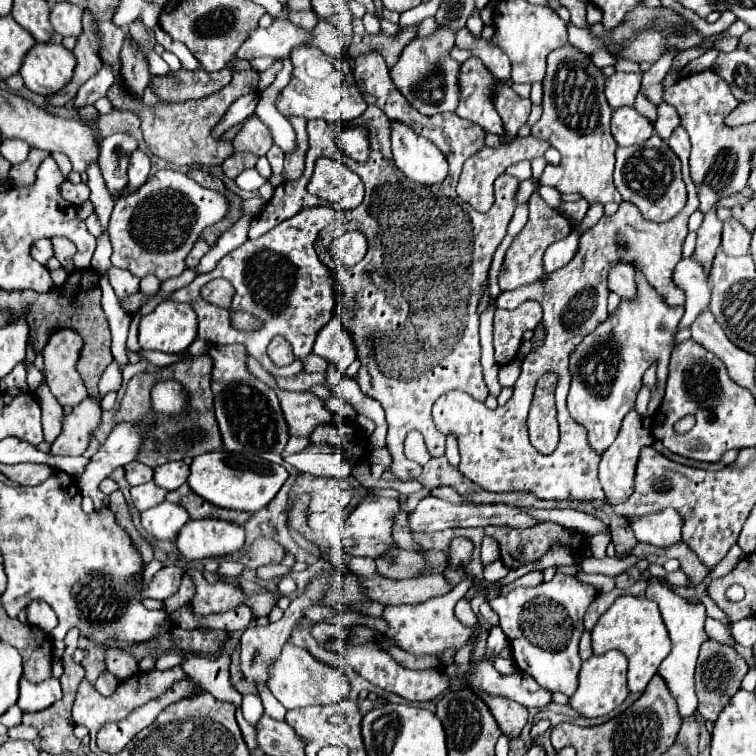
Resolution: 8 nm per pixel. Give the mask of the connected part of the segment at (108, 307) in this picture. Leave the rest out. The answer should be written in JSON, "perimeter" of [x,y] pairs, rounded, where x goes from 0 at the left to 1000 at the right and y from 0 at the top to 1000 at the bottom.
{"perimeter":[[[140,365],[132,370],[135,378],[135,410],[140,415],[146,439],[148,439],[148,468],[153,471],[156,481],[161,481],[161,487],[167,484],[169,474],[167,474],[167,447],[169,447],[169,434],[175,426],[175,418],[169,418],[159,402],[156,394],[151,389],[151,384],[146,381]]]}

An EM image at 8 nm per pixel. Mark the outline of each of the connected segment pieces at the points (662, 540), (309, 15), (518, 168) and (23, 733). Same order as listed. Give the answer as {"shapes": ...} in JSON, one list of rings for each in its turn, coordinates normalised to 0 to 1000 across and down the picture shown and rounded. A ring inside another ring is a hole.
{"shapes":[[[[884,672],[865,683],[833,688],[833,696],[836,696],[844,717],[857,717],[870,725],[884,725],[884,722],[899,717],[902,683],[897,683],[897,677]]],[[[381,11],[381,24],[384,24],[389,32],[394,32],[394,34],[399,34],[399,37],[407,37],[407,40],[413,40],[413,37],[415,37],[415,32],[421,29],[421,21],[415,21],[415,16],[413,16],[413,13],[389,16],[389,13],[384,13],[384,11]]],[[[690,212],[685,217],[677,217],[672,225],[669,225],[675,233],[685,235],[685,238],[698,238],[704,235],[704,225],[701,225],[701,214],[698,212]]],[[[19,960],[11,966],[11,974],[19,979],[45,979],[50,974],[50,966],[40,960]]]]}

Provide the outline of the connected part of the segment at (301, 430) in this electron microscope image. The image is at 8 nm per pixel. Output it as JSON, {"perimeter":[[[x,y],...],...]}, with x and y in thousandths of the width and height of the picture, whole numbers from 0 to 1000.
{"perimeter":[[[368,519],[368,526],[370,526],[370,537],[373,537],[373,545],[376,545],[376,556],[381,561],[381,574],[384,577],[392,577],[392,579],[405,579],[413,574],[413,569],[421,563],[421,561],[434,561],[439,558],[439,545],[431,540],[431,532],[410,519]]]}

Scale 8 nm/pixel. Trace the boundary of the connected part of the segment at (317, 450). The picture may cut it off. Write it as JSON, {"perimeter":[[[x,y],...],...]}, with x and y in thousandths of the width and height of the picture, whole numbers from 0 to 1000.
{"perimeter":[[[405,590],[399,598],[381,603],[376,608],[386,614],[392,622],[413,630],[447,635],[463,630],[463,616],[458,614],[455,601],[431,590]]]}

